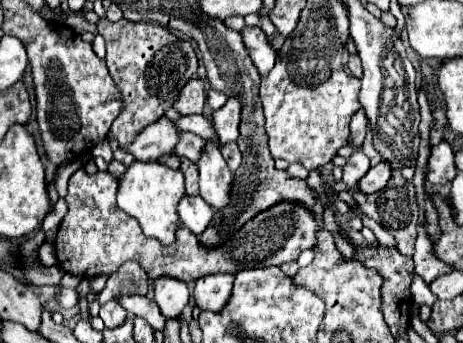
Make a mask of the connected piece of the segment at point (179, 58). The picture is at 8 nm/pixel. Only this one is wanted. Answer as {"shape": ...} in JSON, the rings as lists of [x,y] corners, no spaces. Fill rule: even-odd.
{"shape":[[[100,19],[96,29],[106,39],[108,71],[122,97],[122,109],[112,123],[112,133],[116,135],[118,143],[126,147],[132,141],[132,123],[156,123],[174,105],[174,101],[178,99],[182,87],[190,81],[190,77],[196,75],[196,69],[198,69],[196,51],[188,39],[178,39],[168,29],[154,23],[132,23],[126,19],[112,23],[108,19]]]}

